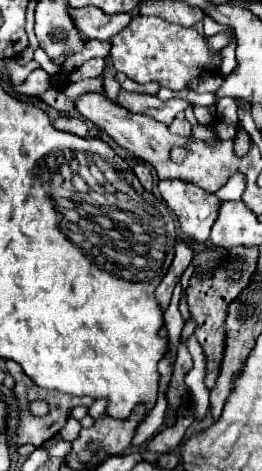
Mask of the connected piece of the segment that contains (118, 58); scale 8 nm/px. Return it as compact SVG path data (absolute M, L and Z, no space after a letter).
M134 16L132 22L112 38L110 56L114 68L126 74L130 80L138 84L156 80L160 82L160 86L172 90L186 88L186 82L190 78L198 78L212 68L216 72L222 62L220 52L212 54L204 42L204 36L200 36L194 28L182 28L156 16Z

